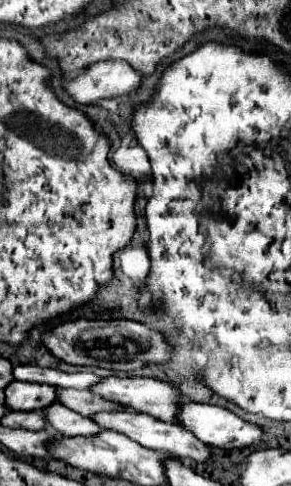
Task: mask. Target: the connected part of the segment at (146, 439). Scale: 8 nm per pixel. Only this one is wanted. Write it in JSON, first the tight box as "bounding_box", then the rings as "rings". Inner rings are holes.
{"bounding_box":[91,412,213,462],"rings":[[[107,412],[107,414],[95,414],[91,418],[95,418],[95,422],[99,422],[107,430],[119,430],[121,434],[127,434],[131,440],[139,442],[145,448],[173,452],[173,454],[177,454],[183,460],[207,462],[213,456],[213,448],[207,446],[205,442],[201,442],[199,438],[195,438],[195,434],[191,434],[189,430],[183,430],[183,428],[179,428],[175,424],[151,418],[147,414],[139,414],[139,412]]]}

